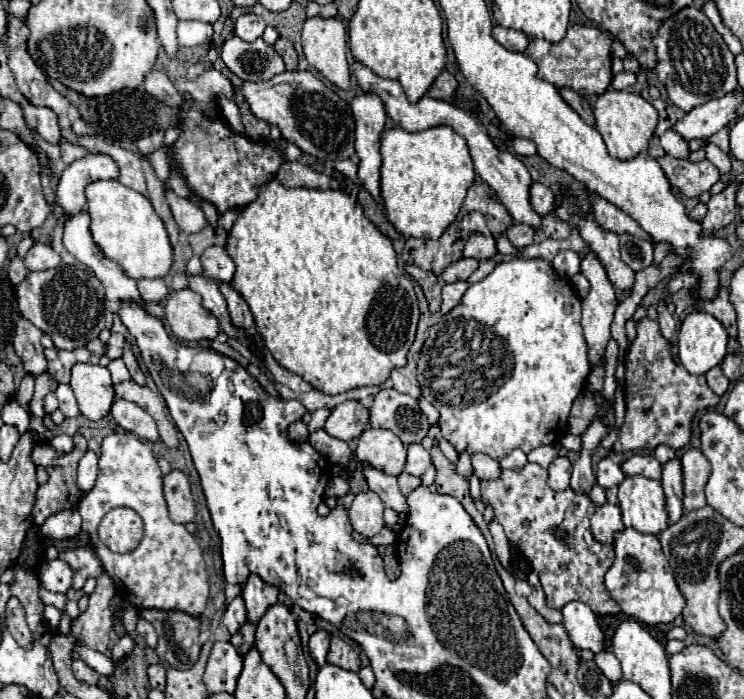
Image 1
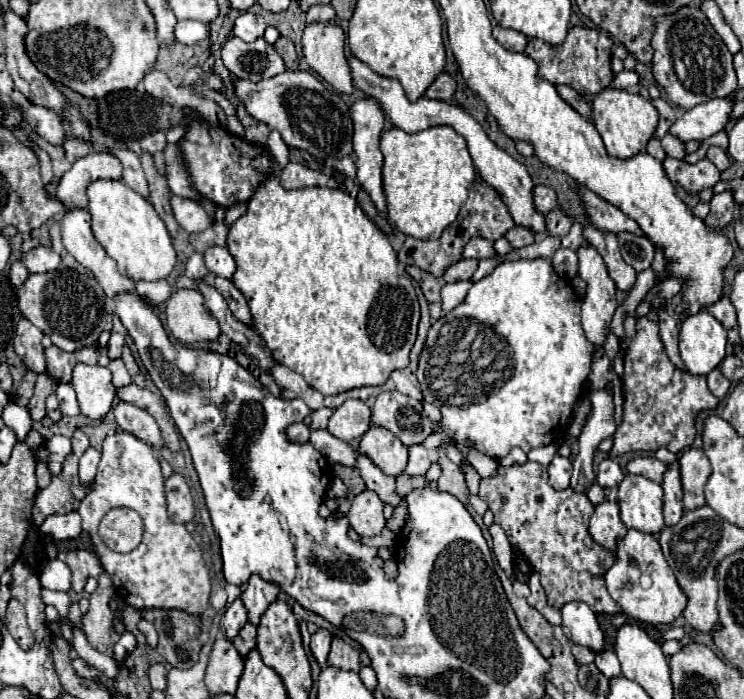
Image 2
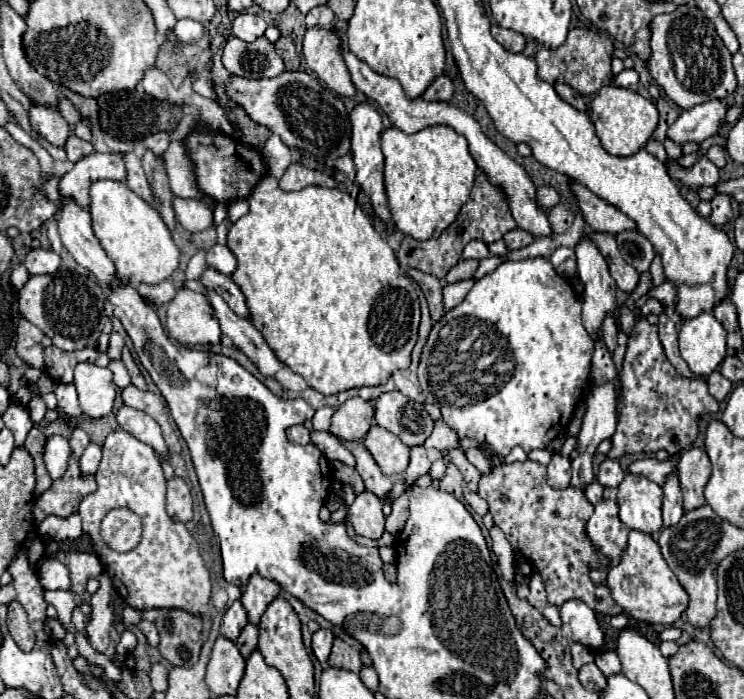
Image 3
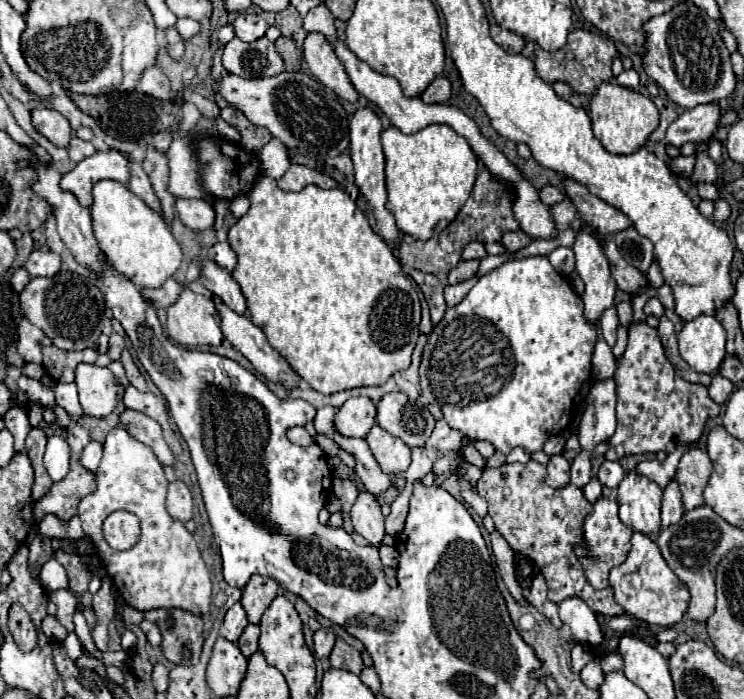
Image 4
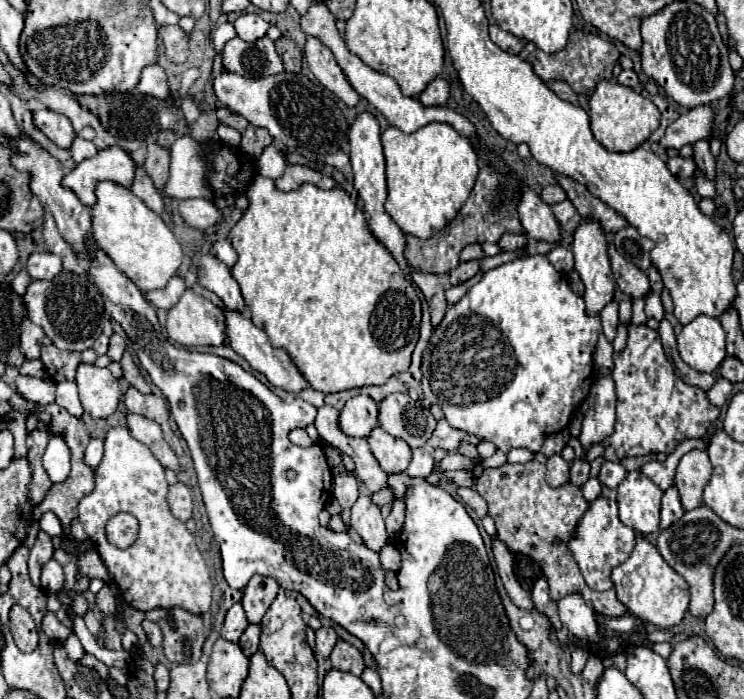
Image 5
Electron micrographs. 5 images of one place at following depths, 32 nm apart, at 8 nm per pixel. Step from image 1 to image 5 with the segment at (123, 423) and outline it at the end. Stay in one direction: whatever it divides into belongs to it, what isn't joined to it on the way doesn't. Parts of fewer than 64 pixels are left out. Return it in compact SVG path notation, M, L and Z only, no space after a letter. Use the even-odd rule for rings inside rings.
M128 412L126 414L126 426L128 426L130 434L136 440L140 440L142 444L146 444L152 450L152 454L158 458L158 462L164 468L172 468L174 472L178 472L182 468L180 462L178 462L178 456L172 452L172 448L164 440L162 430L160 430L160 424L156 424L154 420L150 420L146 416Z

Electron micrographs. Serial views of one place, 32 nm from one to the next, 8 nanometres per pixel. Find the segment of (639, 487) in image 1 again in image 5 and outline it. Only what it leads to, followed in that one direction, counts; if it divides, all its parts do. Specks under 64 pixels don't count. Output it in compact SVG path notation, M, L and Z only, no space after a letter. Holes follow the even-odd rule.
M628 472L618 486L620 520L638 534L650 534L660 528L662 490L642 472Z

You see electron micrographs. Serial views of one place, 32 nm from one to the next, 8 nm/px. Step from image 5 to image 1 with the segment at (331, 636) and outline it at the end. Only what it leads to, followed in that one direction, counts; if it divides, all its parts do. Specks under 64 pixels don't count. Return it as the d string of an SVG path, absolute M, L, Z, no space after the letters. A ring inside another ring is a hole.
M316 630L316 634L310 636L310 656L314 658L314 662L318 666L324 666L326 664L326 654L328 654L328 648L330 648L330 634L326 630Z

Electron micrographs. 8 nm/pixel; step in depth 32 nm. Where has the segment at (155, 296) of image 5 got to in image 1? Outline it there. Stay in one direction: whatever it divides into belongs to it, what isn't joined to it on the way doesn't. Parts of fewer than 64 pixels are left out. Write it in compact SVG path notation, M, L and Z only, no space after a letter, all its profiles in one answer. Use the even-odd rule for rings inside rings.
M140 278L138 280L138 290L144 296L144 300L150 300L150 302L160 302L160 300L164 300L168 296L168 286L160 278L156 278L156 280Z

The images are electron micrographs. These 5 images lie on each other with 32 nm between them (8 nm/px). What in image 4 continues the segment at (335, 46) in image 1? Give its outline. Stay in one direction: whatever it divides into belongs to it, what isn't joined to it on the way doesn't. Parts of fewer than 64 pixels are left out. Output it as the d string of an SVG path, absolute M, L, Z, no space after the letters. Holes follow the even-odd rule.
M308 32L304 40L304 60L310 72L328 88L332 88L342 100L356 102L358 92L354 90L340 58L336 56L328 38L320 32Z

